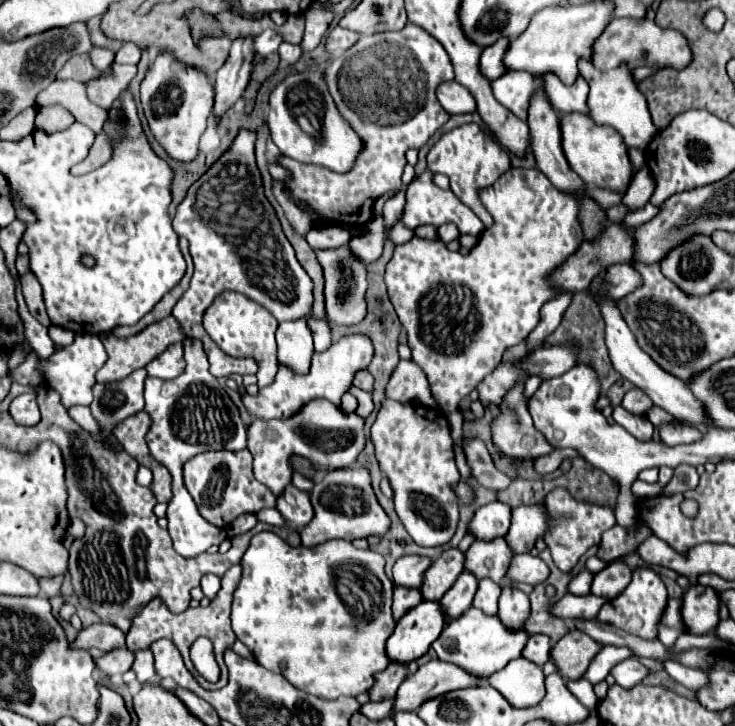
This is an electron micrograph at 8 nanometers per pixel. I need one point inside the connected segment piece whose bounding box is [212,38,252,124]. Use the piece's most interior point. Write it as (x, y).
(231, 79)

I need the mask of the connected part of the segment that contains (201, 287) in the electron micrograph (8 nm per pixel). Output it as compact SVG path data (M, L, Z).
M240 130L232 148L190 186L172 220L174 232L190 242L190 254L194 260L190 288L176 302L172 316L184 328L186 336L202 340L210 372L216 378L256 372L256 362L252 358L232 358L224 354L202 326L202 316L218 292L242 292L264 306L280 322L298 320L312 312L312 280L298 264L294 248L286 240L274 208L262 192L260 172L254 160L254 140L256 134Z

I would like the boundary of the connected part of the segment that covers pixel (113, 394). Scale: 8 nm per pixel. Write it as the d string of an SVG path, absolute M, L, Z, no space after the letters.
M140 368L136 372L132 372L128 378L120 380L120 382L112 382L112 384L96 384L94 386L94 400L92 400L92 416L96 418L96 422L100 424L102 436L112 438L112 430L128 416L136 414L138 410L144 408L144 380L146 380L146 370Z

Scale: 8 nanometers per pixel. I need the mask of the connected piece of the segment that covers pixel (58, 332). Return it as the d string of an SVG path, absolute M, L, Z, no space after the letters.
M52 326L48 328L50 332L50 338L58 344L58 346L68 346L72 340L74 340L74 332L72 330L66 330L62 326Z

